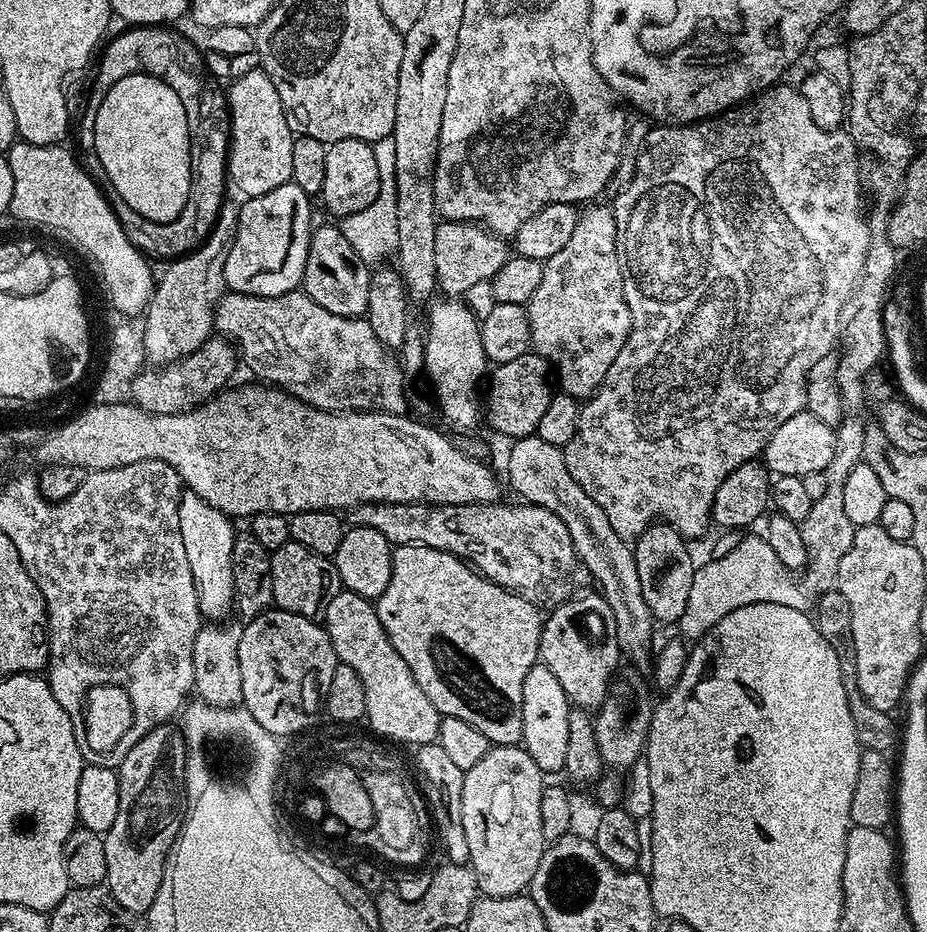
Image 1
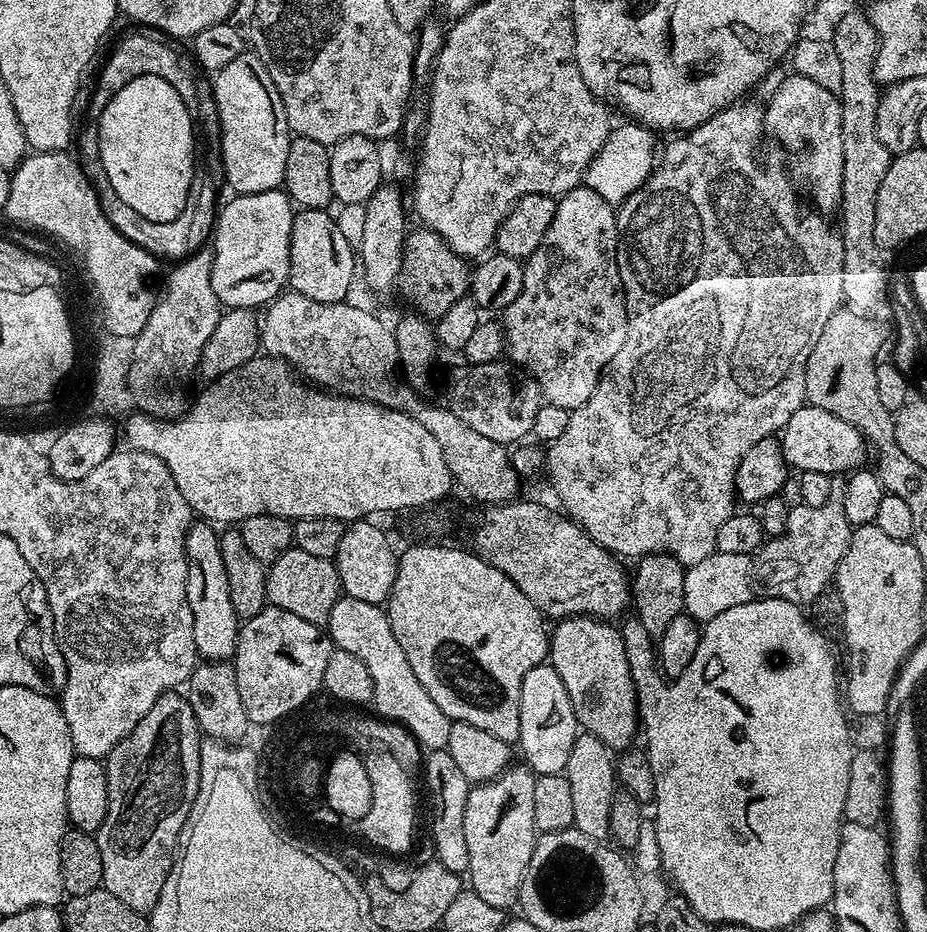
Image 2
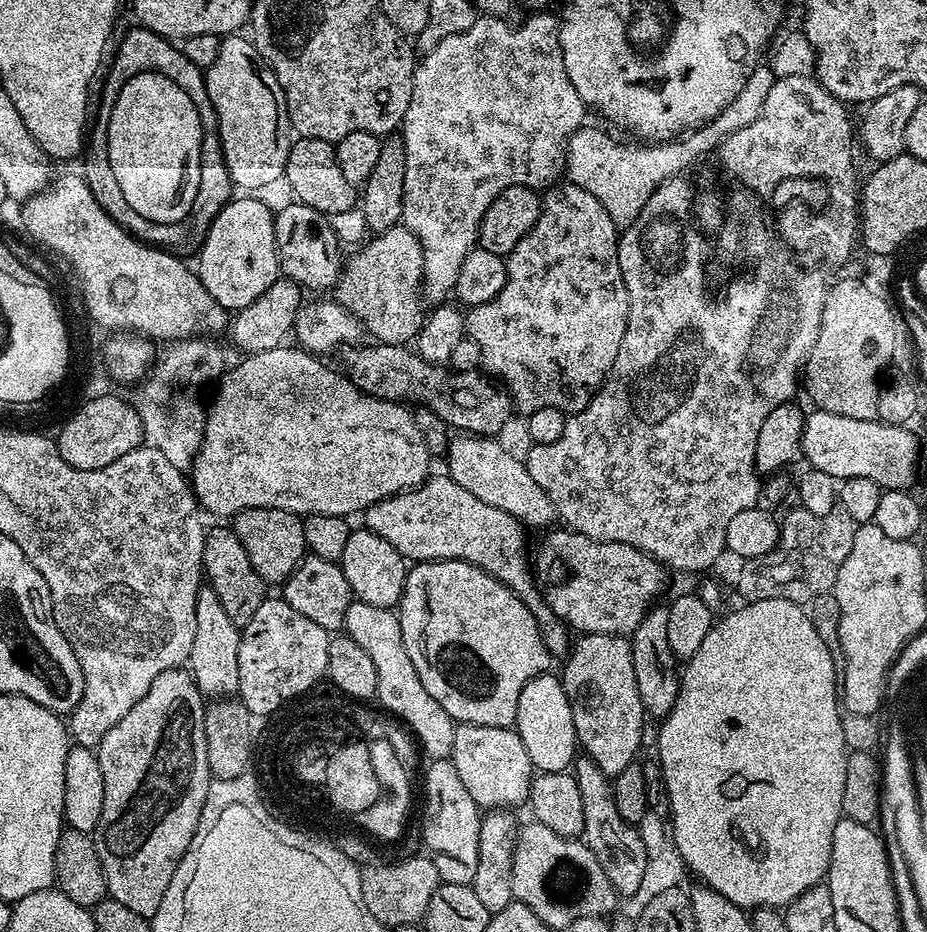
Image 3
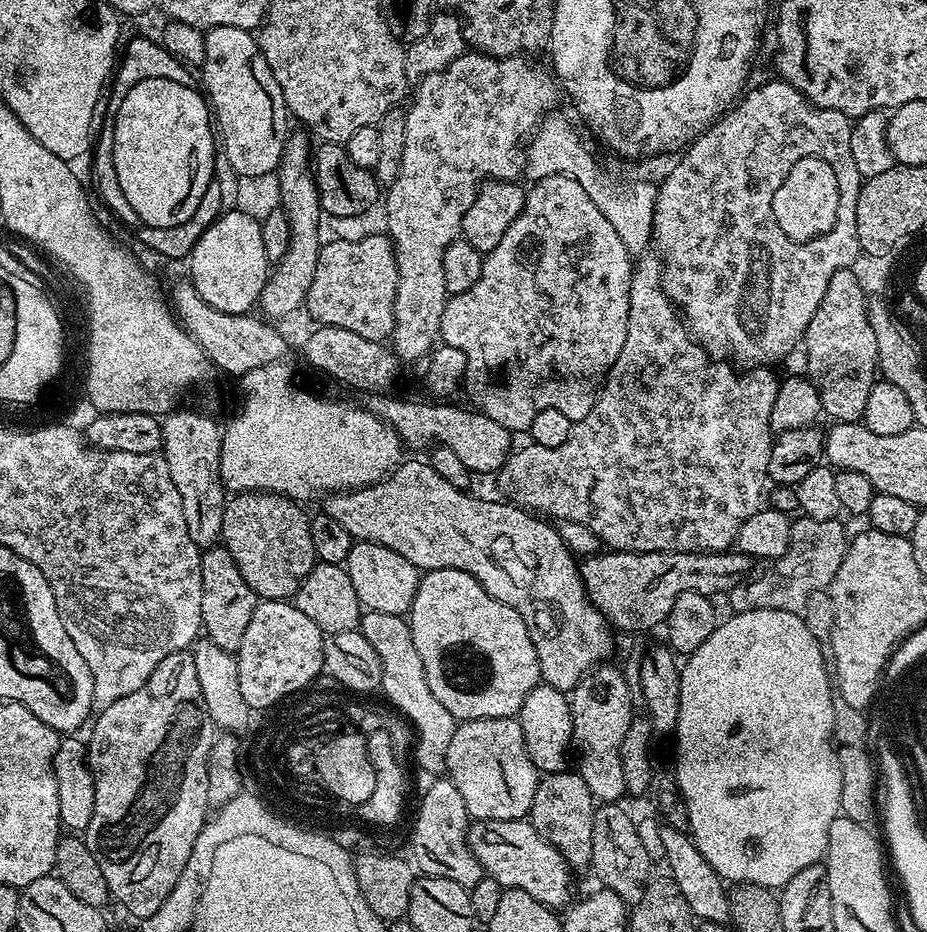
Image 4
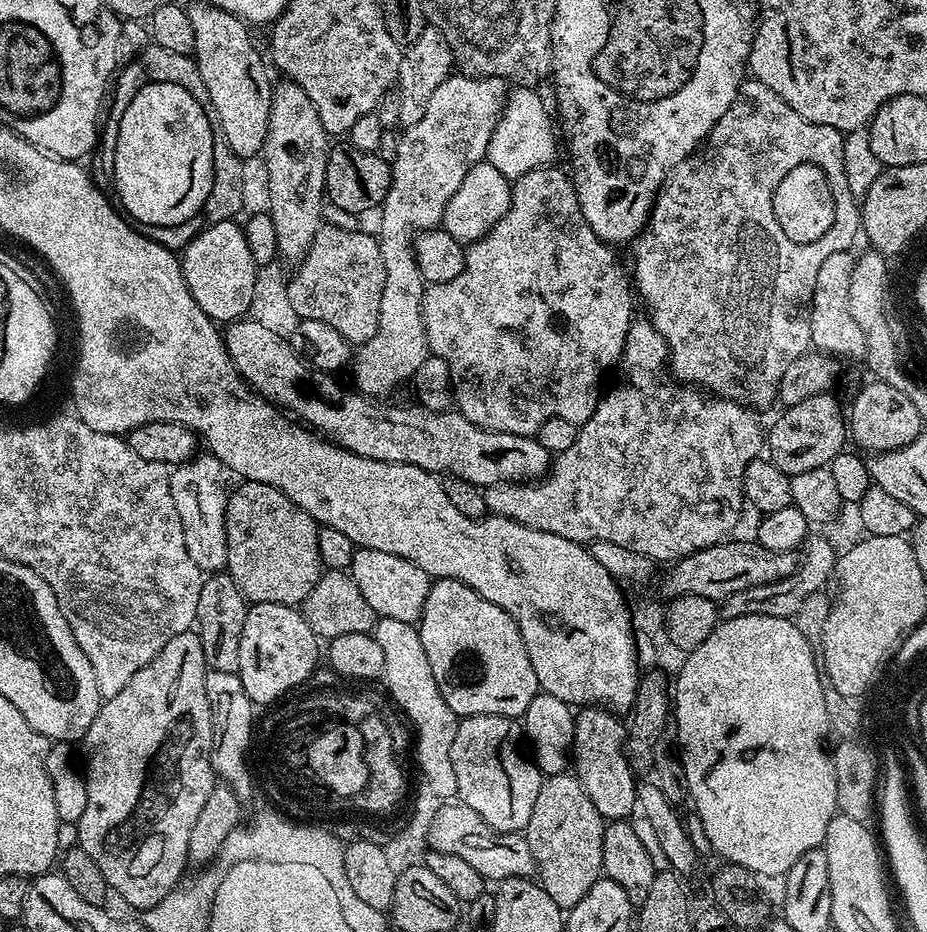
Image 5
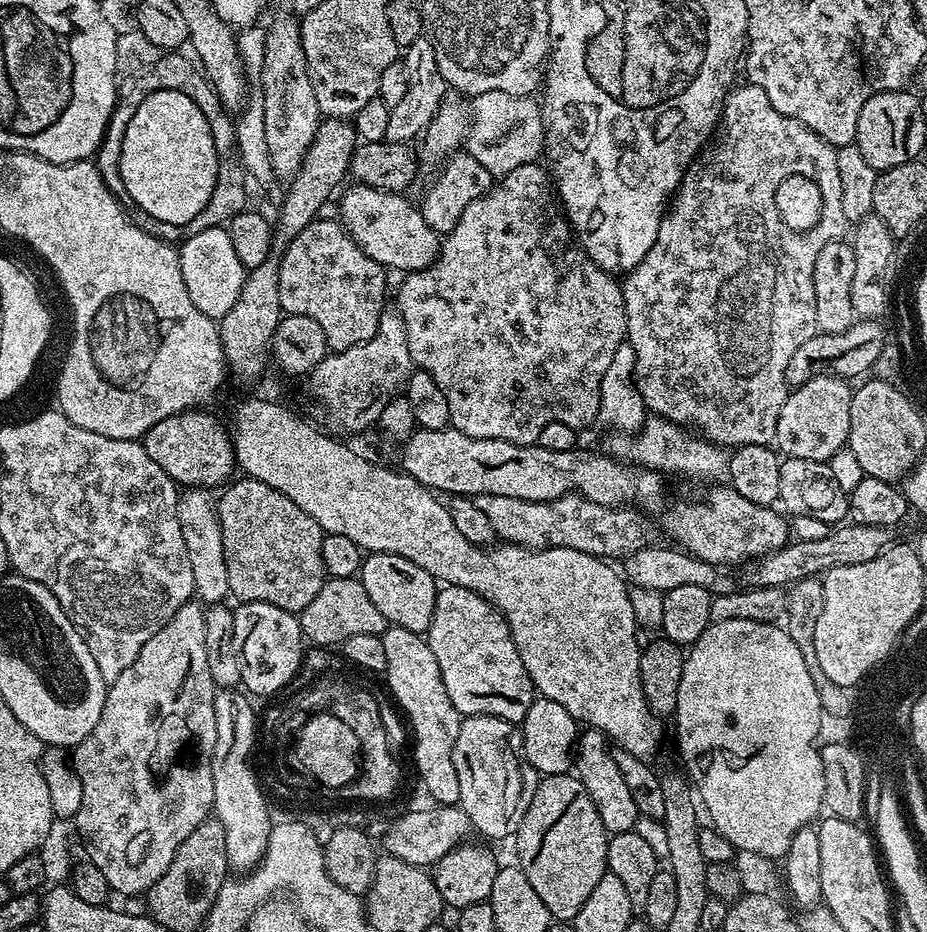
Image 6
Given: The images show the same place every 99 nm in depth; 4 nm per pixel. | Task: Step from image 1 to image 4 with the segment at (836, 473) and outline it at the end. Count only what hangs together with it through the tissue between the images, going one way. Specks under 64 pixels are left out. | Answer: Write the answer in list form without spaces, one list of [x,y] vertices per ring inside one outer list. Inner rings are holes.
[[[797,515],[791,521],[788,549],[774,560],[772,572],[745,578],[726,594],[731,611],[737,613],[769,608],[799,613],[810,594],[831,589],[834,574],[838,574],[838,566],[842,566],[842,558],[846,558],[850,539],[849,533],[844,533],[840,523],[839,519],[818,522],[818,518]]]

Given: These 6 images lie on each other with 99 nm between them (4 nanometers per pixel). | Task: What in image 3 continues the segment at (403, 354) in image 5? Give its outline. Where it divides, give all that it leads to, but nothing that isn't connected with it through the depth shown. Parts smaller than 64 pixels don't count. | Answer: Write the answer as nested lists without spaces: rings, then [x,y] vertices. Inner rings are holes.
[[[540,10],[535,14],[528,14],[521,24],[507,24],[507,19],[477,15],[474,26],[470,30],[462,30],[462,34],[452,34],[450,38],[442,38],[438,46],[419,57],[416,69],[412,72],[412,93],[410,106],[406,106],[404,123],[402,125],[402,139],[405,148],[406,180],[405,196],[402,198],[402,212],[400,219],[404,227],[409,228],[424,247],[424,278],[422,281],[422,296],[429,305],[440,306],[456,287],[456,279],[462,270],[462,262],[466,262],[466,254],[471,248],[477,247],[480,238],[480,223],[490,210],[494,198],[502,194],[515,184],[527,184],[540,190],[547,190],[561,179],[565,171],[564,157],[568,146],[568,139],[579,128],[585,127],[584,99],[574,90],[574,82],[570,82],[570,74],[566,74],[566,62],[562,58],[562,42],[560,41],[560,20],[551,16],[551,11]]]

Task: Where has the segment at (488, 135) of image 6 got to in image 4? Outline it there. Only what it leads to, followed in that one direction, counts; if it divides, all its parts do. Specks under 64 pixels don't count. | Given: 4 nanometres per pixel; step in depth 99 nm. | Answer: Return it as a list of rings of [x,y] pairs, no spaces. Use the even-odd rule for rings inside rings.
[[[549,114],[536,125],[526,144],[523,175],[529,176],[529,181],[535,182],[547,176],[565,176],[574,178],[590,194],[594,206],[606,214],[610,226],[622,238],[622,246],[633,258],[639,258],[649,251],[653,243],[652,223],[654,222],[654,206],[656,205],[657,185],[647,184],[644,180],[636,180],[633,184],[623,184],[615,180],[602,165],[596,161],[596,156],[584,145],[584,140],[572,129],[572,124],[564,116]]]

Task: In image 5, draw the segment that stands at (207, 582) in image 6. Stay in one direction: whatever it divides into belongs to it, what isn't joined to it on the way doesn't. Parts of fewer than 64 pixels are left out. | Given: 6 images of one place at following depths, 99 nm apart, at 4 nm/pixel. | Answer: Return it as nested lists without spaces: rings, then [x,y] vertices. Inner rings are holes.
[[[197,454],[184,464],[175,465],[169,471],[170,498],[174,498],[174,510],[178,510],[178,522],[182,522],[182,542],[201,573],[222,572],[228,566],[228,539],[226,538],[226,506],[228,498],[224,488],[226,469],[217,456]]]

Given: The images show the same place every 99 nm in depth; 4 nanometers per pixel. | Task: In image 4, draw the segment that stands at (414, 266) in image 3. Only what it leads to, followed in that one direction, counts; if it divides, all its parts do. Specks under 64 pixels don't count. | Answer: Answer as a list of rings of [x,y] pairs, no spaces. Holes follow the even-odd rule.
[[[387,235],[358,238],[358,242],[329,239],[318,254],[314,280],[304,299],[315,323],[329,328],[354,330],[361,338],[387,341],[394,330],[394,298],[398,290],[396,251]]]

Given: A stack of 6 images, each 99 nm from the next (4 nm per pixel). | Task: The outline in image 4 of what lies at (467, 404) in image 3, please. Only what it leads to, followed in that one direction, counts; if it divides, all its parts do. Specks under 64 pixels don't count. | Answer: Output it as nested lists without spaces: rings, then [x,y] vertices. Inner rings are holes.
[[[316,326],[313,329],[304,344],[304,356],[318,371],[341,380],[348,388],[357,388],[360,394],[370,392],[384,394],[395,389],[392,387],[400,376],[402,361],[387,343],[361,338],[359,334],[354,334],[354,330],[327,326]]]

